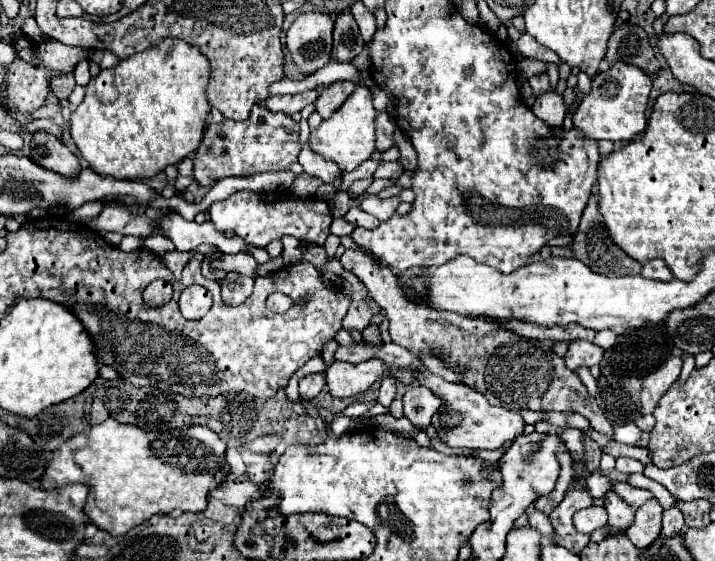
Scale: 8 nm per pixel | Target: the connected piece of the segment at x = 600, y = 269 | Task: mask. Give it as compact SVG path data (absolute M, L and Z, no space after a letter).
M597 193L591 195L591 201L581 217L581 225L573 235L573 249L577 259L581 259L591 271L619 277L619 275L639 275L641 265L623 253L609 237L603 219L597 211Z

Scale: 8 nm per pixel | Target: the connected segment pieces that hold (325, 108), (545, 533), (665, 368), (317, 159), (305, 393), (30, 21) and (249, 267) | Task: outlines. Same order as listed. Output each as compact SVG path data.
M335 81L335 83L327 85L319 93L319 97L315 101L315 109L319 111L319 115L323 119L327 119L351 95L353 89L355 89L355 83L351 83L351 81Z
M533 505L527 509L527 515L529 515L529 525L531 525L531 527L535 527L535 529L541 533L541 537L543 537L543 539L553 539L553 537L555 537L553 527L551 527L551 523L549 523L547 515L543 515L543 513L535 511L535 507L533 507Z
M669 357L655 373L647 375L643 379L643 391L641 391L641 413L653 413L659 399L667 393L667 389L677 381L681 373L683 359L681 357Z
M307 145L299 153L299 163L303 165L307 175L317 177L323 183L333 183L335 179L341 177L341 171L339 171L339 167L335 167L335 163L323 159L321 155L315 155Z
M315 373L315 375L307 375L299 381L299 393L301 393L301 399L315 399L321 389L325 385L325 375L323 373Z
M25 17L23 21L21 21L21 33L25 35L25 37L29 37L31 41L45 41L47 37L41 33L41 29L37 27L37 23L35 23L35 19L33 17Z
M237 253L237 255L223 255L221 259L211 263L211 269L223 269L223 271L237 271L241 275L251 275L253 279L259 277L257 273L259 263L255 261L253 255L247 253Z

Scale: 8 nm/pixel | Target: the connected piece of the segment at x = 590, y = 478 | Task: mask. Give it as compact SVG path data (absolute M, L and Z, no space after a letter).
M585 471L585 475L583 477L587 477L587 481L583 481L585 485L587 485L587 489L591 491L591 495L593 497L605 497L605 493L611 489L611 479L607 477L607 475L603 475L603 473L589 473L589 471Z

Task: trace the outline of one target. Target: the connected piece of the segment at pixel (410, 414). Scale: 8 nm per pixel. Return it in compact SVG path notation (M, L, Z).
M411 385L403 395L405 417L421 429L425 429L431 423L431 417L439 407L441 407L441 399L435 397L423 385Z

